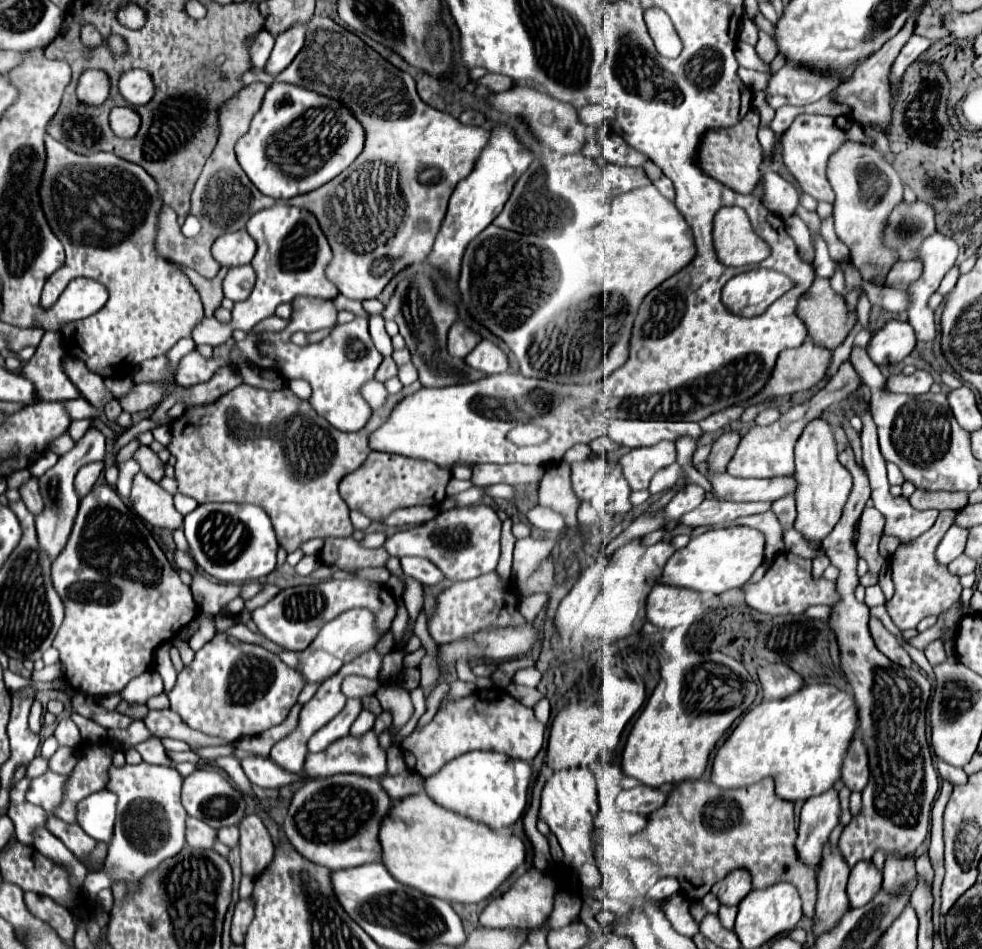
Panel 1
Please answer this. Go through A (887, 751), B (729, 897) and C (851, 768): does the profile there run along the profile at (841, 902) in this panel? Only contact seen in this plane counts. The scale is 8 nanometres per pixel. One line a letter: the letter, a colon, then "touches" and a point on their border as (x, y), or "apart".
A: touches (842, 857)
B: apart
C: apart

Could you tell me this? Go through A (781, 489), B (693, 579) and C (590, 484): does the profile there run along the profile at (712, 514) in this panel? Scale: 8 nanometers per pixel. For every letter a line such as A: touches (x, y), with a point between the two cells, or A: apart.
A: touches (743, 501)
B: touches (721, 525)
C: apart

